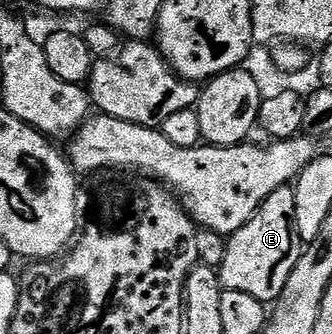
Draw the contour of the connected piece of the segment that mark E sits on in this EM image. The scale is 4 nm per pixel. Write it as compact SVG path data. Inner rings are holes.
M291 184L277 188L277 192L260 204L259 211L243 225L243 229L226 239L227 251L223 254L223 263L217 266L219 283L224 290L245 292L265 304L279 301L305 249L297 232L296 216L295 187Z

